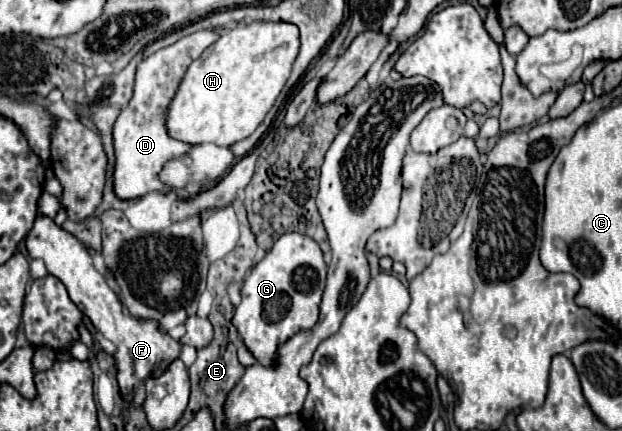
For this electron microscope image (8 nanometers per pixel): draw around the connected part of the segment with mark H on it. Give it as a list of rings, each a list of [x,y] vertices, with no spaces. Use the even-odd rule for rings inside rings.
[[[254,20],[222,34],[186,70],[166,118],[170,136],[192,146],[204,142],[232,146],[248,138],[284,88],[298,50],[298,26],[292,22]]]

